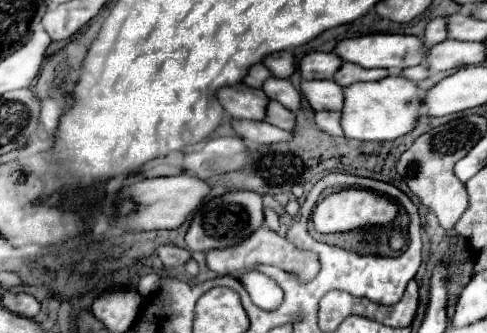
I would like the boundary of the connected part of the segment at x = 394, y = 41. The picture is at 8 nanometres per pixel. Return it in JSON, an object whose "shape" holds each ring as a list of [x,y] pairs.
{"shape":[[[376,33],[376,35],[362,35],[362,37],[354,37],[354,39],[344,39],[336,45],[334,53],[338,53],[344,61],[362,65],[366,69],[372,67],[386,67],[386,69],[406,69],[406,67],[414,67],[420,65],[428,53],[428,45],[422,45],[420,37],[414,35],[390,35],[390,33]]]}

